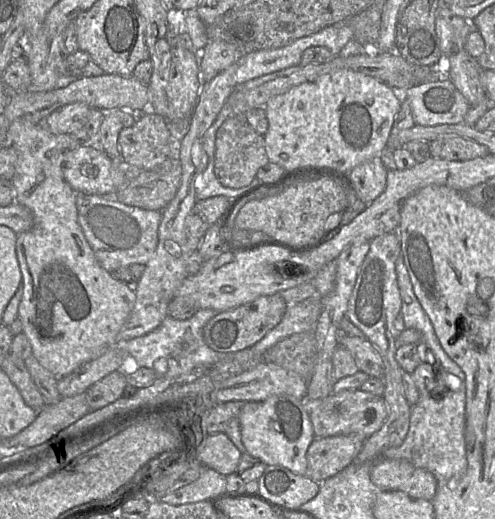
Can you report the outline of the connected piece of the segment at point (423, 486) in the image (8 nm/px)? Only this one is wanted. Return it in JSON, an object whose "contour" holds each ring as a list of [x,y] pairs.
{"contour":[[[379,458],[373,463],[370,471],[371,481],[383,492],[402,491],[413,499],[432,501],[438,490],[438,481],[428,470],[415,467],[406,460],[386,460]]]}

